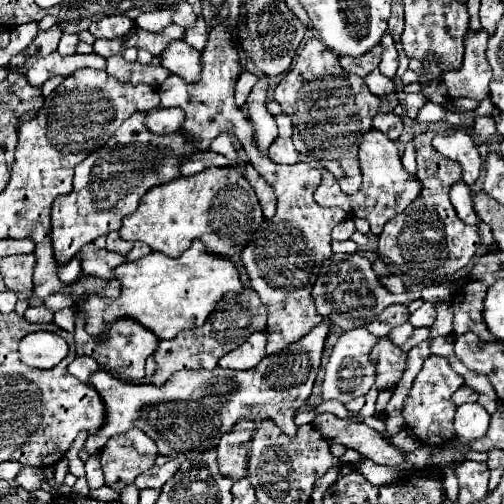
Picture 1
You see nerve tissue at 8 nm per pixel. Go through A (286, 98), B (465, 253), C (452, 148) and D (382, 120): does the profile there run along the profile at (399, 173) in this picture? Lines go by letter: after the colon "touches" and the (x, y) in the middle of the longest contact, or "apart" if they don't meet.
A: touches (359, 164)
B: touches (406, 206)
C: apart
D: touches (384, 134)

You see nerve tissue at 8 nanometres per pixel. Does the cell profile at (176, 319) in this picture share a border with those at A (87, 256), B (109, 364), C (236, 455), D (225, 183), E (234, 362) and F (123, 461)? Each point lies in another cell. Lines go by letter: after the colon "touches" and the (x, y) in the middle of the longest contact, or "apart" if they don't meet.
A: touches (116, 268)
B: touches (112, 323)
C: apart
D: touches (188, 248)
E: apart
F: apart

